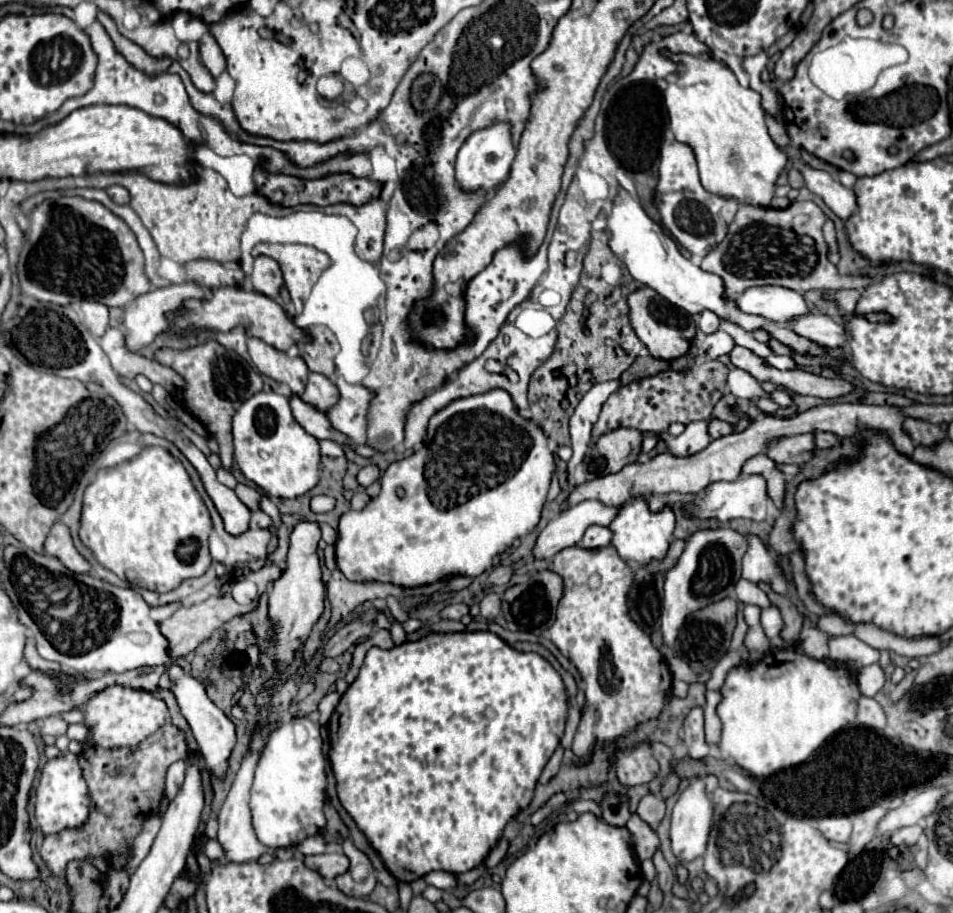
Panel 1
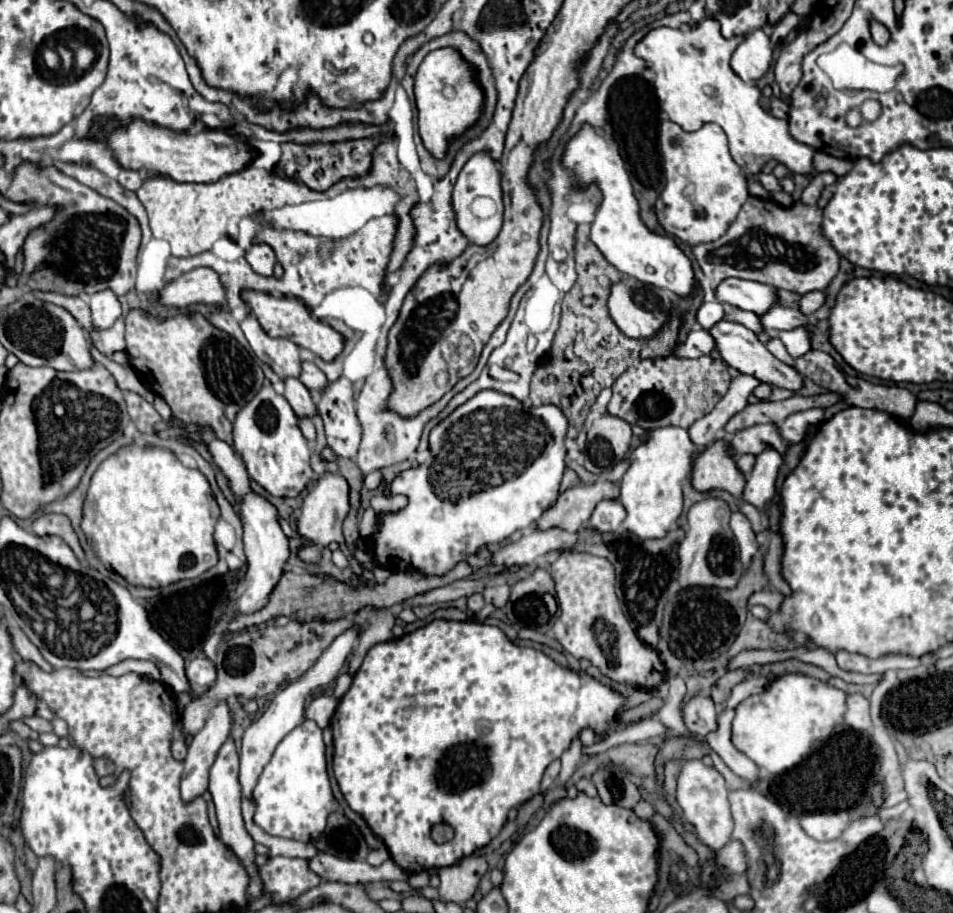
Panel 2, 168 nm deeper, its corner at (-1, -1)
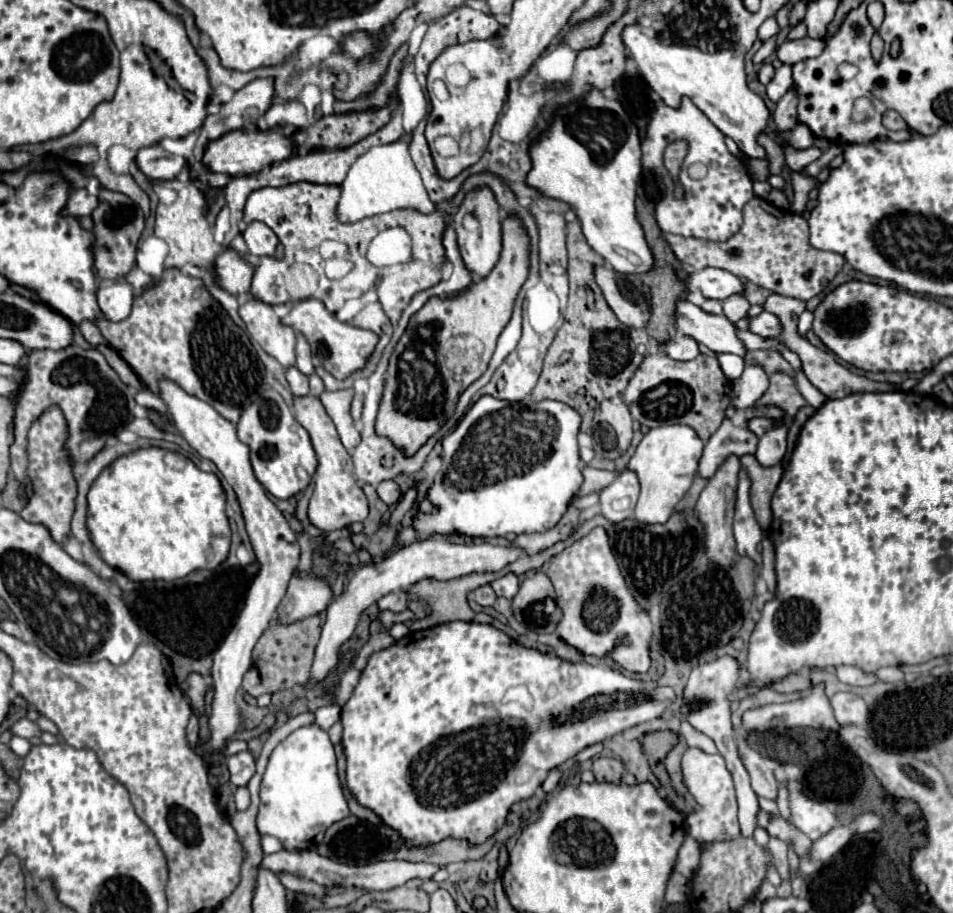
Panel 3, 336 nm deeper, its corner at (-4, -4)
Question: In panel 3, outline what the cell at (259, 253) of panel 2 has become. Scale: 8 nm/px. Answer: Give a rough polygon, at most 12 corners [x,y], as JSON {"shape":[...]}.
{"shape":[[253,221],[243,231],[251,255],[273,255],[279,243],[273,229]]}

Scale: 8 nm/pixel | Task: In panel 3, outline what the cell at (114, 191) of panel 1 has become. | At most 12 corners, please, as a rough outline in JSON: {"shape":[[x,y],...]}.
{"shape":[[163,147],[137,153],[137,167],[149,179],[177,179],[185,159]]}

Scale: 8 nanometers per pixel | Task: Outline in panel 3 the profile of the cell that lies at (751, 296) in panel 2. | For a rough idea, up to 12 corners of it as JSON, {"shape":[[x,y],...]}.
{"shape":[[713,267],[689,273],[691,293],[707,299],[727,299],[743,291],[729,271]]}

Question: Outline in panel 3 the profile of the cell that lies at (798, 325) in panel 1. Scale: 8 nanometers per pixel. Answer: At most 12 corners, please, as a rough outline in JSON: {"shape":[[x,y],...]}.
{"shape":[[773,313],[749,317],[749,331],[759,337],[777,337],[781,325]]}

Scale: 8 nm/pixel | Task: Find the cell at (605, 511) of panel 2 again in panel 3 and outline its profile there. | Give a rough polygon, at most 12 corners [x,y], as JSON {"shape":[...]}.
{"shape":[[621,469],[601,491],[601,513],[613,523],[633,515],[637,473]]}

